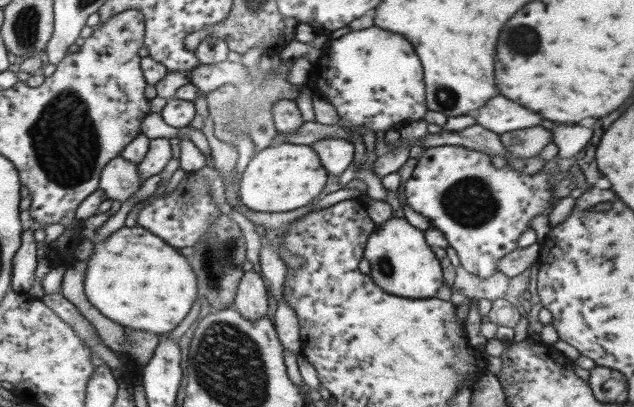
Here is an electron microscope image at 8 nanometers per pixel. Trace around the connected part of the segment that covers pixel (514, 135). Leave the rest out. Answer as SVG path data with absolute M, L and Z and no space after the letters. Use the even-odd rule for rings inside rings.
M531 127L531 129L511 131L499 136L503 147L523 160L539 155L543 147L552 142L551 131L545 127Z

